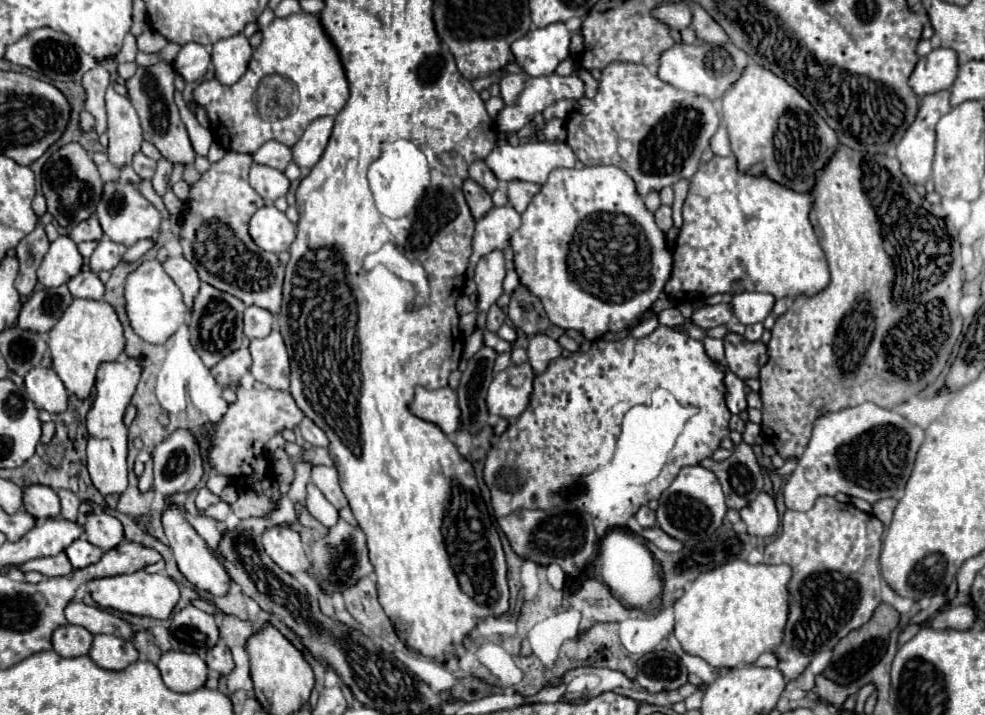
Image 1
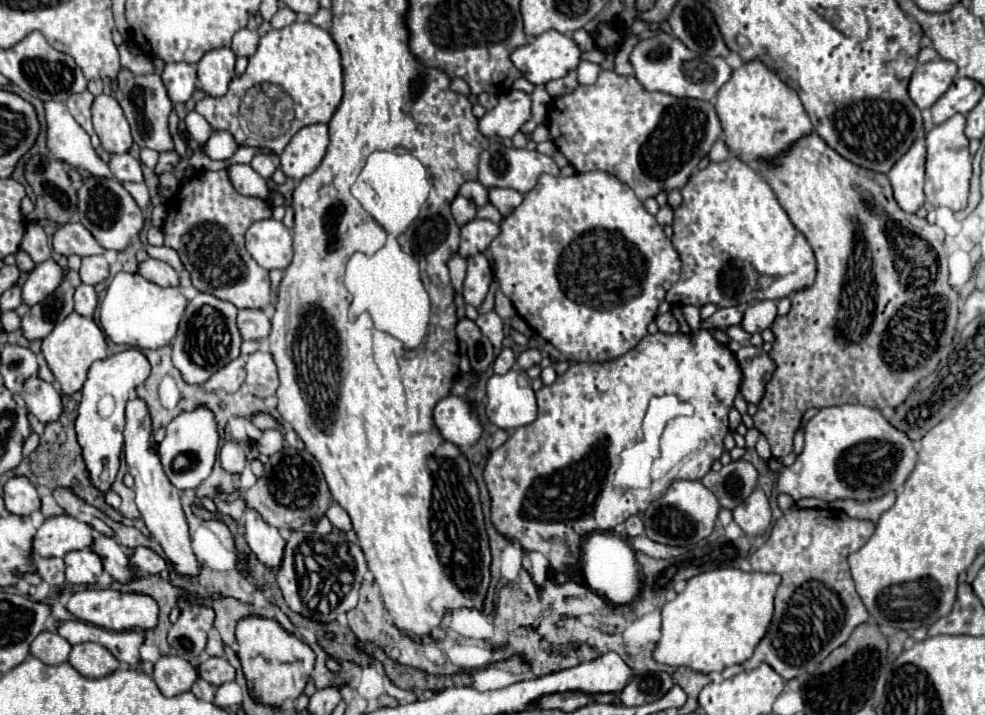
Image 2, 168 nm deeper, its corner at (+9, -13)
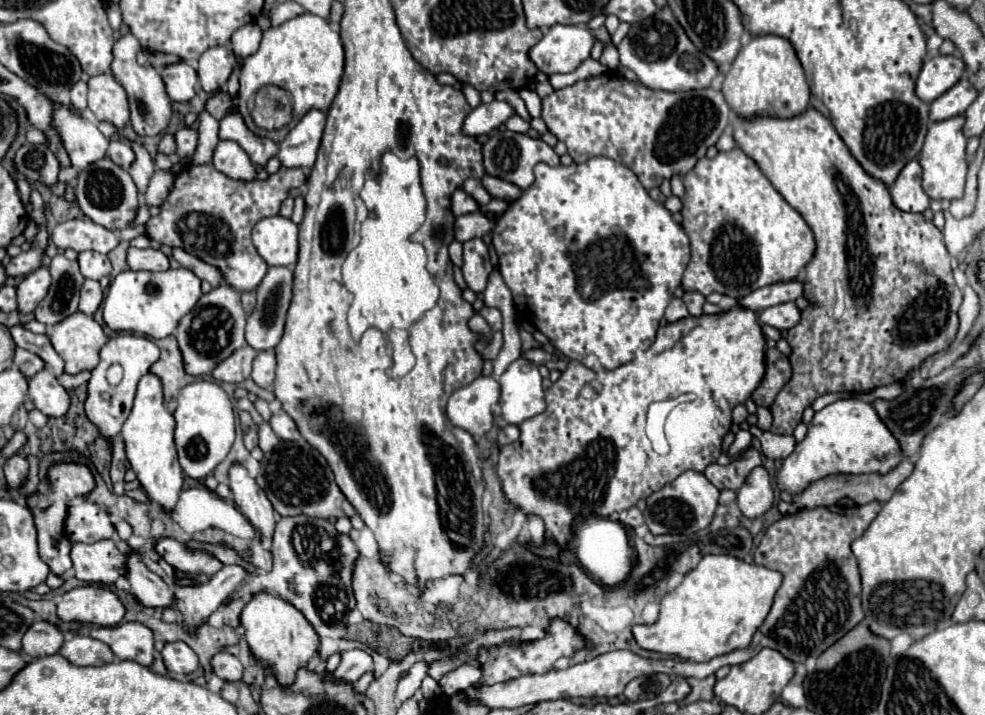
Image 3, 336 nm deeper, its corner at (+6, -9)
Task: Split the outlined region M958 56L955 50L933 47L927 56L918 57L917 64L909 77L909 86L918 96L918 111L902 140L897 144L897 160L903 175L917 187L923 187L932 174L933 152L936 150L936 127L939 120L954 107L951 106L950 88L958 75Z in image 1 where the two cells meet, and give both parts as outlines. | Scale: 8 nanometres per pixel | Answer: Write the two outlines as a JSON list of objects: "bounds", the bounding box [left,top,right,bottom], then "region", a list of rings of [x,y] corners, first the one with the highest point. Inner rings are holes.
[{"bounds":[909,45,959,98],"region":[[[937,45],[927,56],[918,57],[909,77],[909,86],[918,98],[950,89],[957,78],[959,66],[955,50]]]},{"bounds":[897,89,954,187],"region":[[[950,89],[920,97],[915,120],[897,144],[897,160],[900,162],[900,170],[917,187],[923,187],[927,178],[932,174],[931,164],[933,163],[933,152],[936,150],[936,127],[942,116],[954,108],[951,106],[950,99]]]}]

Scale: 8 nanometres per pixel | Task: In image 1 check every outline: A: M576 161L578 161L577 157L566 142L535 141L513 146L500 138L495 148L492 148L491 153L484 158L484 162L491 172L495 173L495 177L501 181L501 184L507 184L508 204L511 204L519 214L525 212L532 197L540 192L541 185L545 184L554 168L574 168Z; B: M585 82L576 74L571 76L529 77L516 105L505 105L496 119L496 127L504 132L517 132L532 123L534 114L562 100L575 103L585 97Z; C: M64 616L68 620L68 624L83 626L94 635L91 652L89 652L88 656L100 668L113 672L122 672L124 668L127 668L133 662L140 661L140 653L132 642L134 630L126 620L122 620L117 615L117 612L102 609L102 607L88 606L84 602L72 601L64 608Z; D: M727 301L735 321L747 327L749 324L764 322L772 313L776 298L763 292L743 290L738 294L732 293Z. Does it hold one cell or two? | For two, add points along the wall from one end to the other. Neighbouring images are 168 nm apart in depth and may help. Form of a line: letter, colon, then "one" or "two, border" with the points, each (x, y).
A: two, border (506, 183), (512, 179), (518, 179), (540, 185)
B: one
C: two, border (94, 635), (97, 633), (110, 633), (131, 639)
D: one

